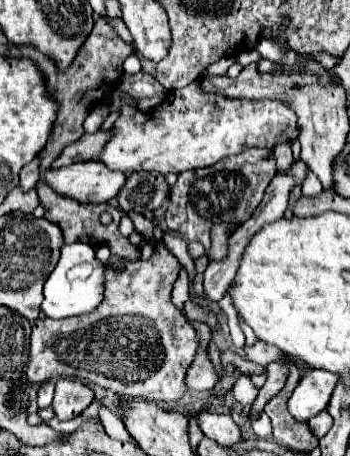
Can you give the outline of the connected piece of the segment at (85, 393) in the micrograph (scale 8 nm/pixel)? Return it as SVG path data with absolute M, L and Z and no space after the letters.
M58 379L56 381L52 409L60 421L76 417L92 401L94 401L94 393L86 385L82 385L80 381L72 381L72 379Z

